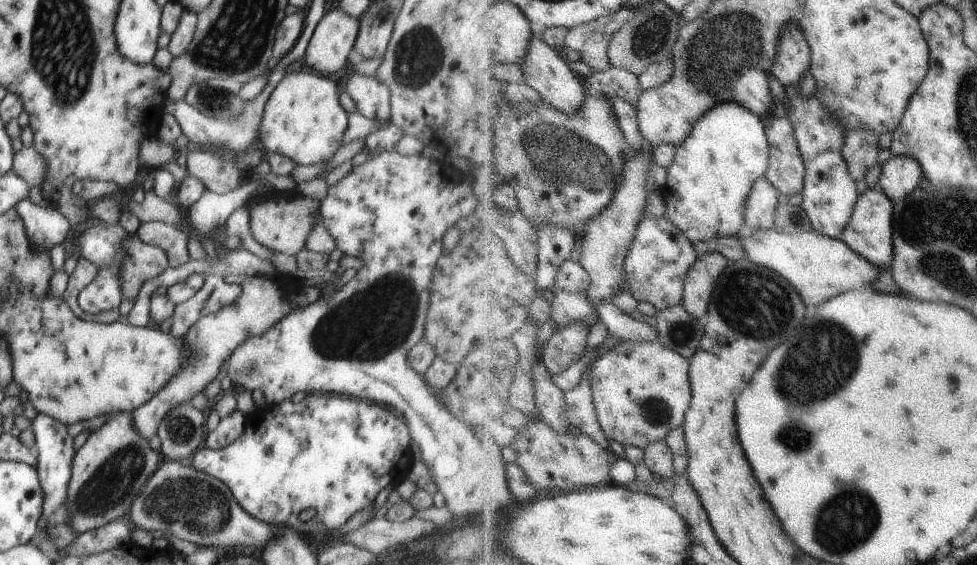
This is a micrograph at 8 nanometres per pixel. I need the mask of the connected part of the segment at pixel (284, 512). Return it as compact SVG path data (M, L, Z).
M310 393L302 402L292 402L291 399L274 405L266 402L264 408L257 408L256 411L245 416L244 431L234 442L222 449L211 450L205 447L202 450L196 450L188 464L194 469L220 480L232 492L232 497L238 502L238 505L253 518L274 526L288 526L298 532L312 532L312 530L322 530L322 528L334 530L342 527L354 514L360 514L360 510L372 506L377 495L388 484L391 483L396 487L400 481L404 481L413 462L414 446L408 426L401 414L366 399L327 393Z

